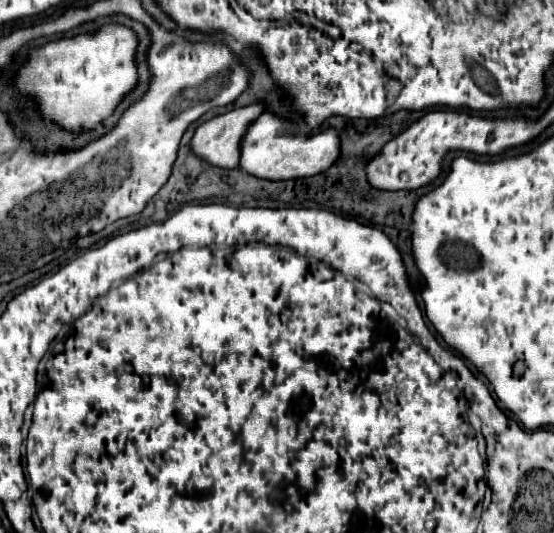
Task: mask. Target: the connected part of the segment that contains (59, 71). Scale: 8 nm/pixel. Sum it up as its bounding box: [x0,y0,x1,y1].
[17,25,137,131]

